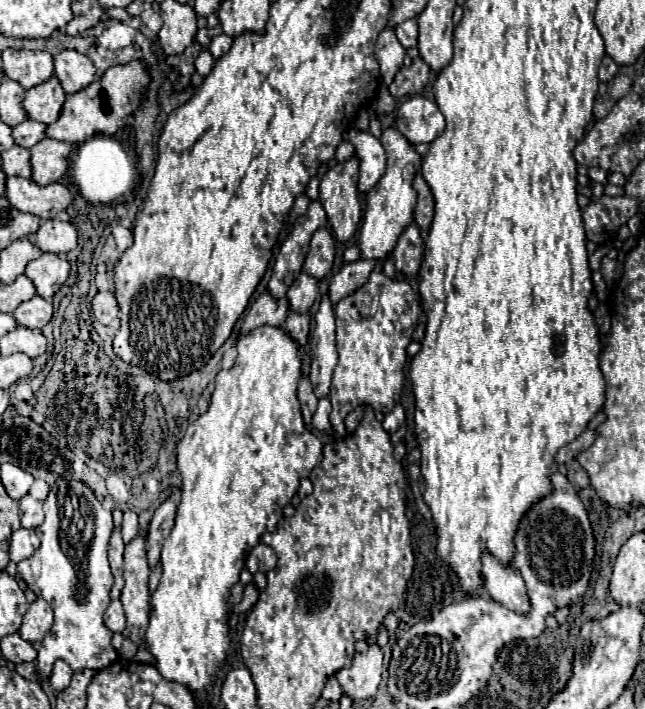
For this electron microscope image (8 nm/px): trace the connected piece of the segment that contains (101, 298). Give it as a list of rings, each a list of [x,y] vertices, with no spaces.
[[[96,293],[92,299],[92,313],[98,323],[108,323],[118,317],[118,303],[112,293]]]

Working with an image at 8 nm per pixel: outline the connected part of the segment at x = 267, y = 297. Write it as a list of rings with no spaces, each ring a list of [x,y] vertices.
[[[268,291],[262,293],[248,309],[248,315],[244,317],[242,333],[248,333],[260,325],[274,325],[274,327],[284,325],[288,309],[290,309],[290,305],[288,305],[286,297],[274,299]]]

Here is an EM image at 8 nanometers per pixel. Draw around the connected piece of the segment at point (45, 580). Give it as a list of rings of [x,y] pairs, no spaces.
[[[56,485],[48,499],[44,501],[44,523],[36,529],[40,537],[40,549],[28,557],[26,561],[18,563],[18,575],[26,581],[28,589],[32,589],[38,597],[46,599],[54,611],[54,625],[50,633],[42,639],[38,647],[36,667],[38,673],[48,679],[52,673],[52,665],[56,659],[62,659],[70,665],[74,672],[83,669],[104,669],[118,659],[116,649],[110,645],[112,631],[106,629],[102,623],[102,615],[110,603],[110,587],[112,587],[112,573],[108,567],[108,541],[114,529],[112,513],[106,511],[98,501],[94,509],[94,543],[86,549],[86,559],[70,557],[60,545],[60,517],[62,517],[62,497],[60,485]]]

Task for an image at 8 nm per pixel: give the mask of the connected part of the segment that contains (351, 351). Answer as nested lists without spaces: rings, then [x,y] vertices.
[[[372,271],[368,283],[360,287],[354,295],[338,301],[334,313],[336,313],[336,347],[338,347],[340,359],[332,377],[328,399],[332,403],[330,423],[338,435],[344,435],[344,417],[358,405],[368,403],[382,413],[390,413],[392,407],[400,401],[402,387],[404,387],[406,347],[412,341],[412,333],[414,333],[412,327],[416,327],[420,317],[420,303],[406,281],[390,279],[380,271]]]

